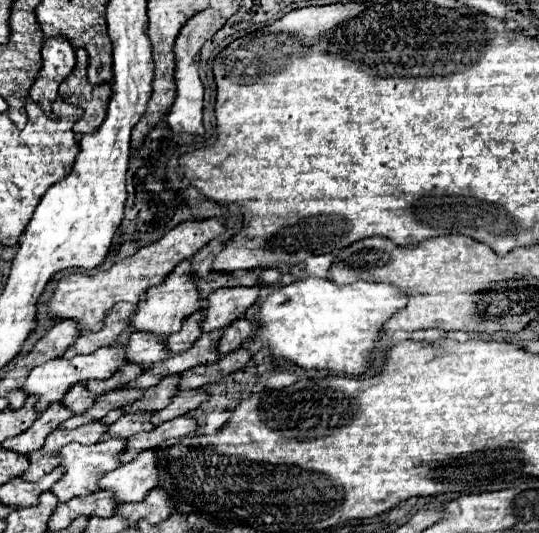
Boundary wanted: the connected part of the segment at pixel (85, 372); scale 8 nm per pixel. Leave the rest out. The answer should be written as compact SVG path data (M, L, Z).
M99 348L93 354L85 354L85 356L73 356L71 360L49 360L41 366L35 366L29 374L29 378L23 384L23 392L27 396L37 396L37 404L35 404L35 412L43 412L49 404L53 402L61 402L63 394L77 382L85 382L91 378L107 378L111 376L111 372L115 372L123 362L127 362L123 358L123 348Z

